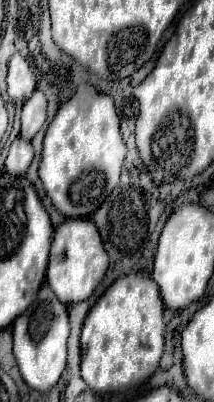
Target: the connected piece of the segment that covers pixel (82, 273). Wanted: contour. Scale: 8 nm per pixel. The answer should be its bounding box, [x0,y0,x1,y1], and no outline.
[47,218,109,304]

